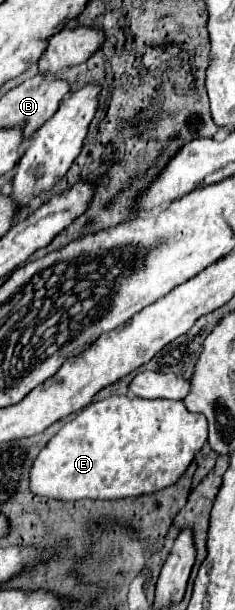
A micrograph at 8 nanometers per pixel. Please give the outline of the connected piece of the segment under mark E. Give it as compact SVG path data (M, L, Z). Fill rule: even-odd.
M142 371L128 387L136 397L112 395L90 403L38 453L30 469L30 491L58 501L122 499L176 483L208 437L206 419L190 413L182 401L172 401L184 399L188 389L190 381L174 373Z

